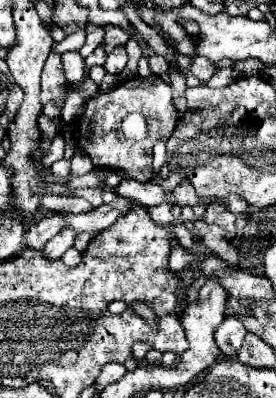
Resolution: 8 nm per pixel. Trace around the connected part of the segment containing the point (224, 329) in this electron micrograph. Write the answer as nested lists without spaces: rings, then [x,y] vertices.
[[[226,317],[222,321],[222,325],[216,329],[216,345],[220,347],[222,355],[234,357],[240,351],[240,347],[242,347],[244,335],[246,335],[246,329],[240,323],[240,319]]]

